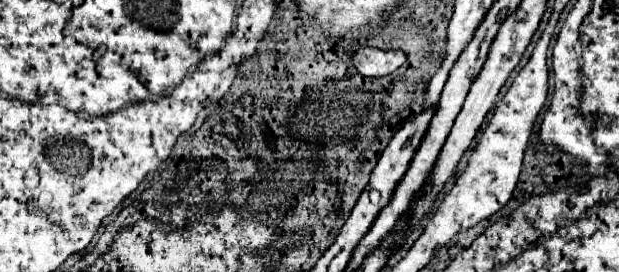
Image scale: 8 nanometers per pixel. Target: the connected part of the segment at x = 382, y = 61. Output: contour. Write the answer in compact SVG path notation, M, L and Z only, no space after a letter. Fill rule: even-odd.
M361 48L353 56L353 64L363 76L387 76L395 72L399 66L403 66L405 58L407 56L401 50L381 52L375 48Z

